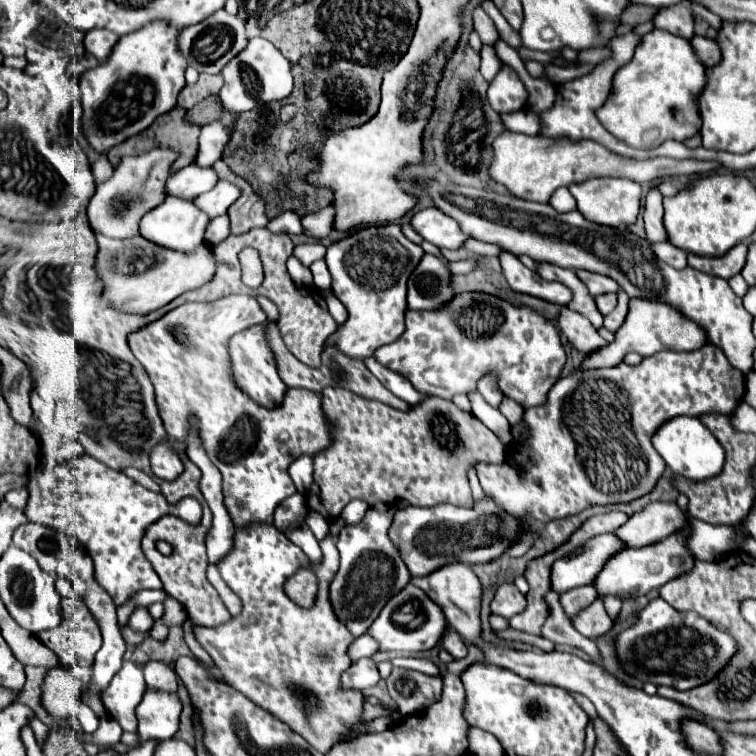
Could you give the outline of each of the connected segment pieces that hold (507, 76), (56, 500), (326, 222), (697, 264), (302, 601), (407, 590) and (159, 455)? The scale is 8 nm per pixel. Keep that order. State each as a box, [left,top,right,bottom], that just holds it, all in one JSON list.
[[487,65,527,113],[25,455,201,605],[301,207,333,239],[689,243,747,279],[285,569,317,607],[367,583,445,651],[151,445,183,481]]

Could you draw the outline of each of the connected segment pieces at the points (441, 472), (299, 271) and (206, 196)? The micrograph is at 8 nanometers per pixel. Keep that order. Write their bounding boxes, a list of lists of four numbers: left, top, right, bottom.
[[307,387,505,517],[287,257,313,289],[193,181,239,217]]

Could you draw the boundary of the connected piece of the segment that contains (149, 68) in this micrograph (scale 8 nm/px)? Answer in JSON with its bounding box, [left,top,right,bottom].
[81,21,187,153]

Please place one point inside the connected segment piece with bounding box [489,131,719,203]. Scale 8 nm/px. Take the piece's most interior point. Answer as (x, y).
(531, 167)

